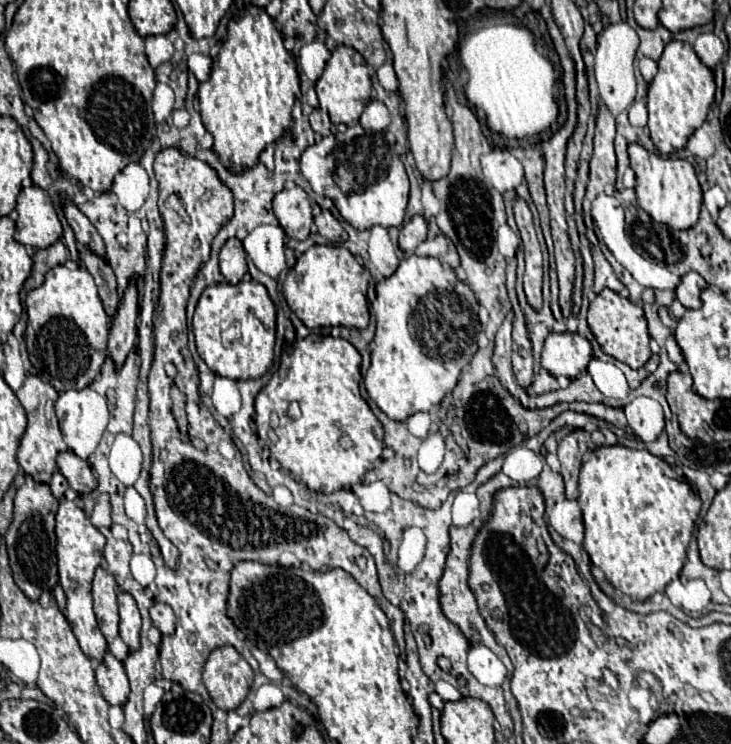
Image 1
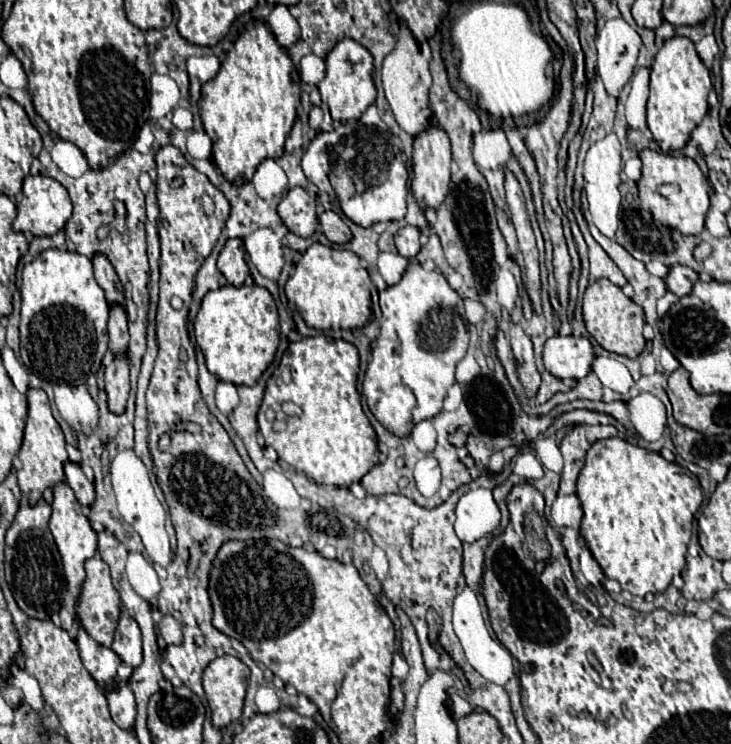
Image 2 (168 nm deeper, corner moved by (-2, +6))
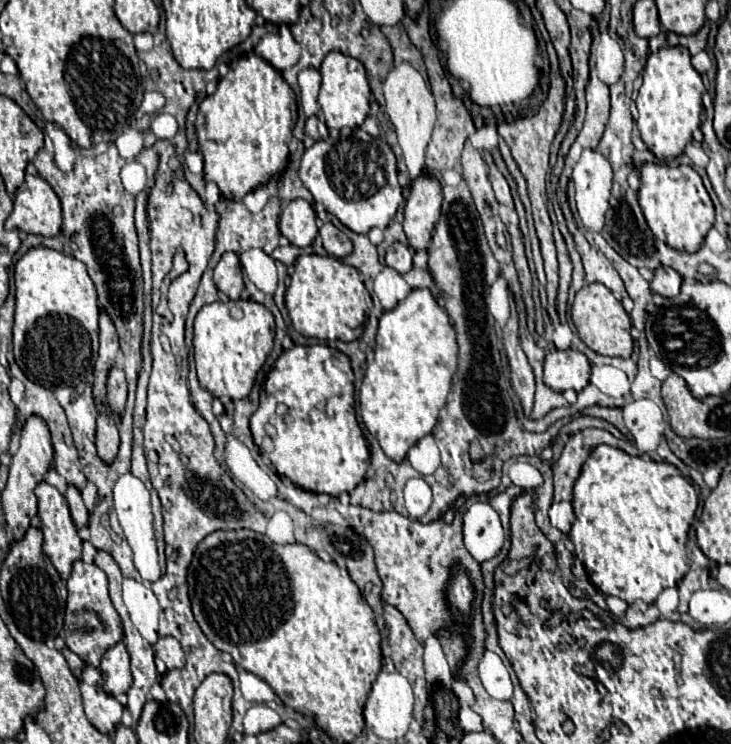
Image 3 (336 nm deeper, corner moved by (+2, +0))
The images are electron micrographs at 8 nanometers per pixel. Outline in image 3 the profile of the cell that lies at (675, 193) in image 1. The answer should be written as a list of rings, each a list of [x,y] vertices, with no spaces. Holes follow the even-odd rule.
[[[644,164],[640,168],[640,190],[638,190],[638,202],[642,206],[642,212],[646,216],[646,222],[654,236],[664,240],[668,246],[680,252],[696,252],[708,234],[708,230],[714,226],[714,204],[702,184],[702,178],[692,166],[668,166],[668,164]]]

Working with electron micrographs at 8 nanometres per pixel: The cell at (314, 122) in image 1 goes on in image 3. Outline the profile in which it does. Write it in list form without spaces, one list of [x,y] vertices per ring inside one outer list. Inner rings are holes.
[[[310,117],[307,119],[304,127],[305,134],[314,141],[325,140],[329,138],[329,130],[324,122],[318,117]]]

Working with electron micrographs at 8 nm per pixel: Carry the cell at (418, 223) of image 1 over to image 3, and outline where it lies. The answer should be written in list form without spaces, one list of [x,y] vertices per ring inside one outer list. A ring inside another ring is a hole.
[[[394,242],[386,252],[386,266],[396,270],[398,274],[406,274],[412,270],[412,252],[408,246]]]

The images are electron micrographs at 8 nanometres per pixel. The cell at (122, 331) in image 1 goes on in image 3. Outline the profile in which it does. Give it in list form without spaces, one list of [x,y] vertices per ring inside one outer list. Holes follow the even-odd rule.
[[[102,404],[96,428],[96,448],[102,462],[112,464],[118,454],[118,418]]]

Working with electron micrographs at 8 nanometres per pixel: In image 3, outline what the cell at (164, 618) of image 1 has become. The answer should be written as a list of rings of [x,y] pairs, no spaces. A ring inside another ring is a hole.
[[[172,636],[160,638],[156,642],[154,650],[156,650],[156,656],[164,660],[168,670],[180,670],[180,668],[184,668],[186,656],[184,656],[184,650],[182,650],[182,646],[180,646],[180,642],[176,638],[172,638]]]

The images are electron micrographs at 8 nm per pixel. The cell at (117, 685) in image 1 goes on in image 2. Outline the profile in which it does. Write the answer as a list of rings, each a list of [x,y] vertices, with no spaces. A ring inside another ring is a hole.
[[[118,680],[114,684],[114,688],[110,688],[106,692],[106,698],[108,698],[108,704],[110,704],[112,720],[120,728],[132,728],[134,718],[136,718],[136,700],[134,700],[132,690],[128,688],[128,684]]]

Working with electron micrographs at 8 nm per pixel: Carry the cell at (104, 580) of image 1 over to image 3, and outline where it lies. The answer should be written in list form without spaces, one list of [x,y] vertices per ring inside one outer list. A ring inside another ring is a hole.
[[[76,560],[72,564],[72,574],[66,580],[68,602],[66,602],[66,618],[64,618],[64,640],[66,646],[80,656],[86,664],[98,666],[102,654],[118,644],[124,636],[122,622],[118,612],[114,610],[108,596],[108,580],[106,574],[96,564],[84,564]]]

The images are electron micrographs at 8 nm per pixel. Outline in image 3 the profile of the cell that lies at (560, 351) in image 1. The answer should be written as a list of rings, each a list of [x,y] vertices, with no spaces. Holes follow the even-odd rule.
[[[554,350],[546,356],[546,362],[544,362],[544,384],[556,392],[564,392],[568,388],[580,392],[582,388],[586,388],[590,380],[590,362],[588,358],[578,352],[578,350]]]

